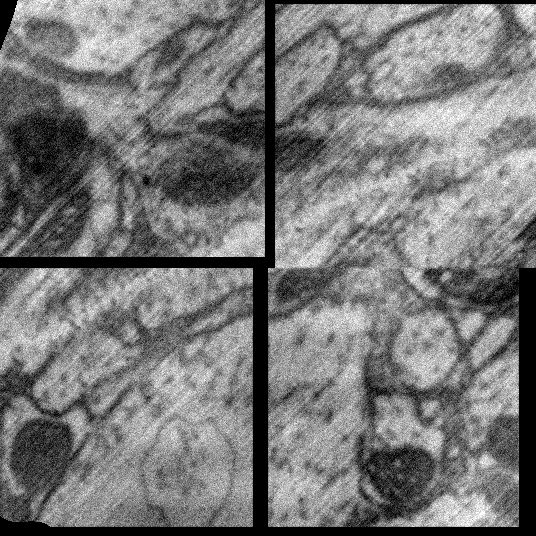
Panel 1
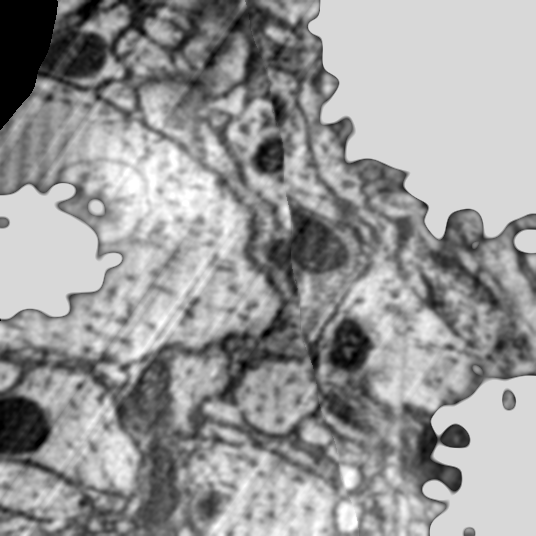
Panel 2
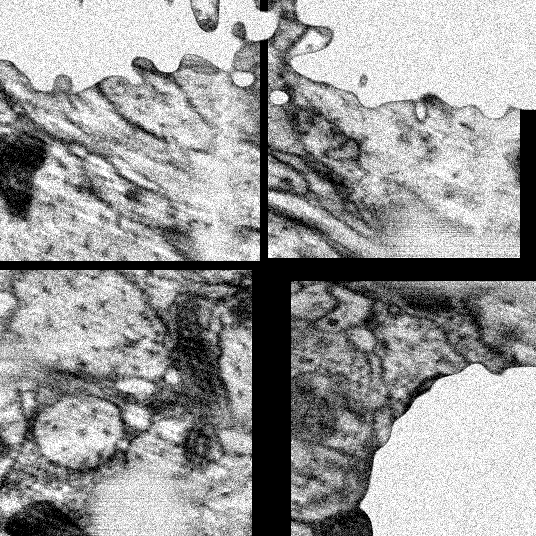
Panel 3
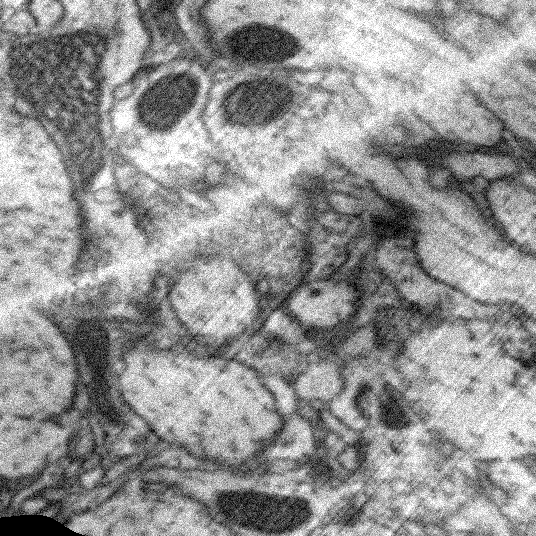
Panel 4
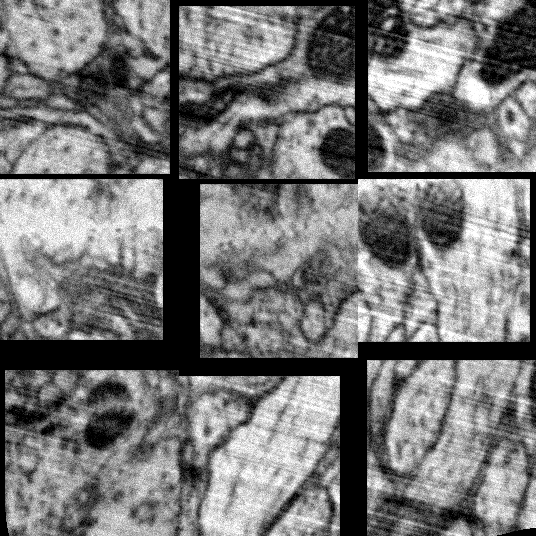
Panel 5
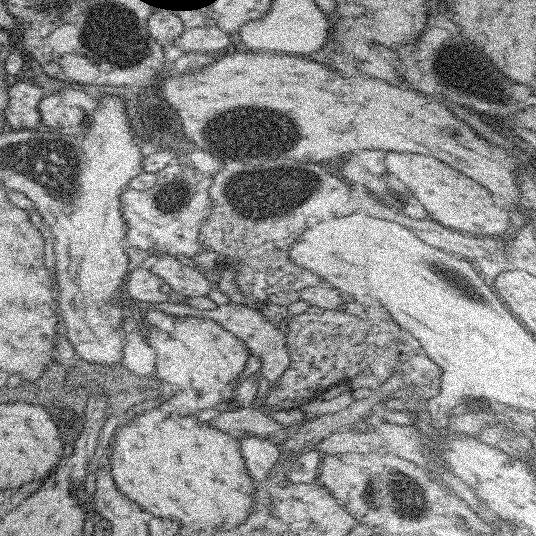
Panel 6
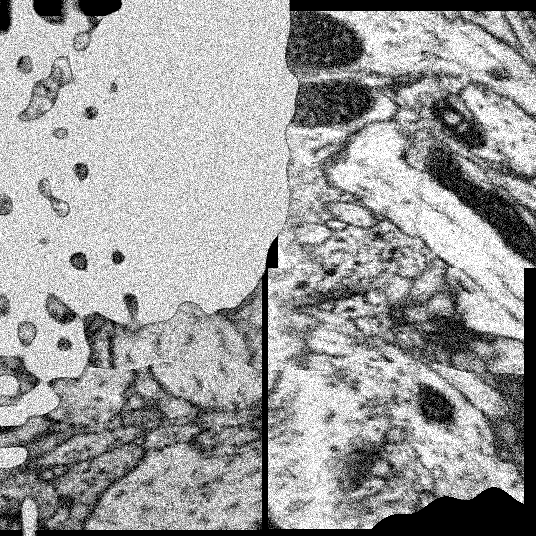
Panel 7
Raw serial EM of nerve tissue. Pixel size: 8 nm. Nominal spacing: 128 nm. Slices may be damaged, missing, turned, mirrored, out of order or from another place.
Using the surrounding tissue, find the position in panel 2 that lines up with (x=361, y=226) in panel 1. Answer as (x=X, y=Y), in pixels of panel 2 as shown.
(x=374, y=244)

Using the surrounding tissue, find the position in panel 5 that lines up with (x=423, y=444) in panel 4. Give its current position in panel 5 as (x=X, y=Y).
(x=74, y=463)

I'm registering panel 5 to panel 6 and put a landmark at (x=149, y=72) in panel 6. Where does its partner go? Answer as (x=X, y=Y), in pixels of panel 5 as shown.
(x=476, y=89)

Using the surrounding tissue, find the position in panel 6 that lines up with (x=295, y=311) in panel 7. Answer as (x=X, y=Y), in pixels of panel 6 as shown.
(x=293, y=414)

